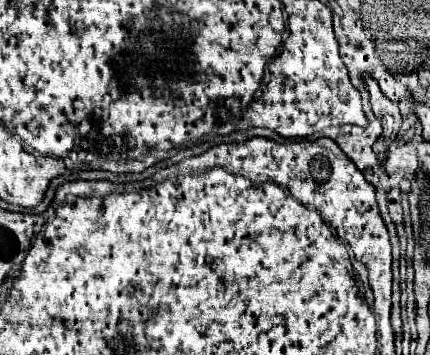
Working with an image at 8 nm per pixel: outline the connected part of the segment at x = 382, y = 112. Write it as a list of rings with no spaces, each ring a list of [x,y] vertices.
[[[364,77],[364,83],[366,83],[366,89],[370,93],[370,105],[372,105],[372,111],[376,115],[376,119],[380,119],[384,131],[380,135],[380,139],[374,143],[374,151],[378,153],[380,159],[384,159],[384,151],[388,149],[388,145],[394,141],[400,125],[402,125],[402,117],[400,117],[400,111],[398,111],[398,105],[394,105],[390,99],[386,99],[378,87],[378,83],[372,79],[372,77]]]

